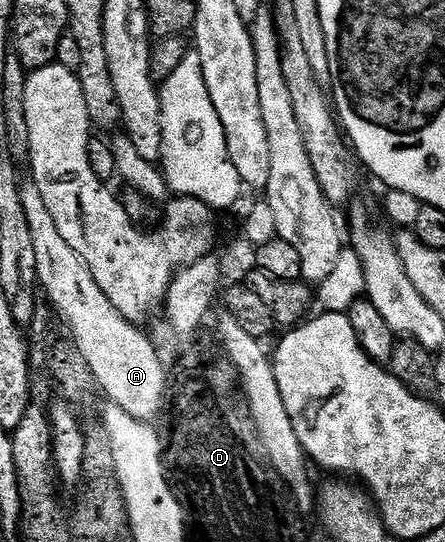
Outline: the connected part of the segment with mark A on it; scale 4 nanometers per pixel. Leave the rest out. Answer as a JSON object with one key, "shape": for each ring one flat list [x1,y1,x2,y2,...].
{"shape":[[24,185,20,198,32,236,38,285,44,295,47,293,52,308,64,322,60,323,77,348,81,348,81,356,85,356,85,364,89,364,93,372,96,387,107,393,106,401,110,405,123,409,129,416,154,419,154,414,165,406,168,371,152,342,152,335,142,334,136,323,127,322,117,308,109,304,109,298,97,288,97,280,93,280,93,272,89,272,85,260,81,260,81,256,65,244,61,232,57,232,57,224,53,224,53,216,49,216,49,208,45,208,45,200,41,200,36,186]]}

